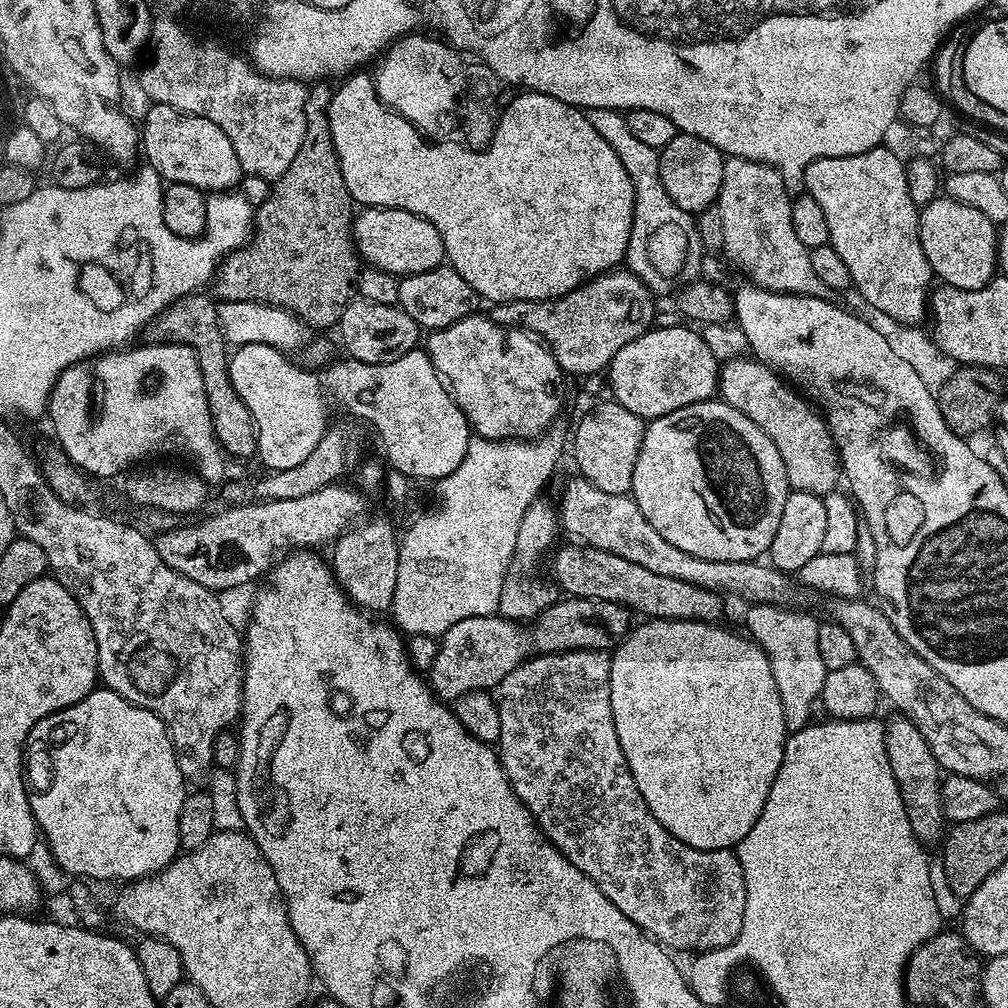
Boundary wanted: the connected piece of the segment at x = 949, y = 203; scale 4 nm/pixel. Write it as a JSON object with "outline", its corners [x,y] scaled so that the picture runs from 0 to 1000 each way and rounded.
{"outline":[[[930,196],[912,207],[913,239],[915,248],[923,260],[926,271],[936,281],[950,284],[954,288],[970,288],[978,284],[990,270],[990,226],[978,216],[978,212],[966,208],[949,198]]]}

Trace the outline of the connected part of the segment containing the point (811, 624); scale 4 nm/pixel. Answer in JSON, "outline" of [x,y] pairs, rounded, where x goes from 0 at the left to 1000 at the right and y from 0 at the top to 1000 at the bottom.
{"outline":[[[769,599],[743,600],[739,624],[762,650],[773,695],[776,696],[777,714],[784,726],[798,722],[805,715],[820,667],[812,644],[813,616],[788,604]]]}

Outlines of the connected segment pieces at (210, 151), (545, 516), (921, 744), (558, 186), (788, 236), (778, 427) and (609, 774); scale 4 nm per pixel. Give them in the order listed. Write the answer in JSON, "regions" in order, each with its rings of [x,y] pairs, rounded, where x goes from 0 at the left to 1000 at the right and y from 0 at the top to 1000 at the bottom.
{"regions":[[[[151,103],[143,115],[141,123],[141,155],[144,155],[146,166],[159,174],[167,183],[184,183],[192,185],[203,192],[228,190],[239,186],[238,179],[243,178],[240,161],[228,145],[228,137],[208,121],[192,113],[173,109],[173,105]]],[[[540,494],[529,496],[527,502],[522,506],[522,510],[518,510],[518,519],[514,522],[514,538],[510,538],[510,554],[506,558],[504,568],[498,577],[498,593],[494,593],[495,610],[501,611],[503,615],[527,617],[537,611],[547,599],[557,594],[558,588],[551,578],[539,579],[532,572],[536,559],[539,556],[541,559],[542,553],[549,547],[550,541],[553,539],[553,537],[551,538],[552,528],[556,527],[553,505],[549,501],[547,504]]],[[[885,708],[877,718],[877,735],[879,752],[883,756],[887,776],[891,776],[891,784],[895,788],[895,800],[899,800],[899,812],[903,812],[907,831],[915,839],[932,838],[938,828],[935,763],[929,757],[919,732],[911,728],[911,720],[907,720],[907,716],[903,716],[898,710]]],[[[354,69],[344,77],[338,78],[332,84],[329,99],[325,102],[325,124],[331,137],[331,149],[339,165],[343,188],[349,193],[350,199],[363,206],[407,208],[407,212],[415,212],[426,218],[438,236],[443,261],[450,268],[454,268],[454,272],[458,272],[458,276],[462,276],[462,280],[466,280],[470,288],[474,288],[477,296],[488,302],[507,298],[552,298],[565,288],[583,281],[584,278],[591,277],[598,270],[614,267],[623,253],[629,212],[627,176],[621,173],[613,153],[605,149],[605,141],[601,141],[601,137],[597,137],[597,133],[593,133],[589,125],[585,125],[582,114],[567,103],[554,101],[554,97],[546,97],[546,93],[520,89],[512,94],[516,95],[510,96],[504,104],[503,102],[499,104],[486,135],[488,144],[478,148],[477,151],[463,151],[460,148],[461,144],[456,141],[426,141],[406,119],[390,111],[374,97],[370,76],[366,72],[364,75],[361,69]]],[[[724,155],[716,165],[716,185],[708,203],[708,210],[714,213],[714,238],[718,241],[718,250],[730,266],[739,270],[745,281],[765,290],[783,290],[786,294],[820,295],[822,288],[812,280],[808,268],[804,268],[804,248],[796,244],[792,232],[788,232],[786,219],[787,195],[782,194],[782,187],[775,168],[765,167],[751,159],[741,159]]],[[[741,352],[717,358],[714,361],[712,393],[728,403],[728,407],[740,411],[740,415],[744,415],[744,419],[748,419],[748,423],[755,425],[760,435],[772,442],[785,487],[815,493],[821,488],[830,487],[832,480],[829,479],[835,476],[833,446],[816,412],[767,365],[761,365],[753,357]]],[[[599,645],[594,647],[546,647],[533,649],[528,654],[521,655],[510,665],[506,665],[506,669],[502,669],[502,673],[498,673],[494,684],[494,697],[498,712],[498,728],[494,739],[496,761],[504,770],[504,775],[508,777],[510,788],[514,788],[516,795],[526,804],[526,808],[531,812],[532,818],[536,820],[540,830],[566,857],[573,859],[573,863],[577,863],[577,867],[581,867],[581,871],[585,871],[585,875],[589,875],[589,879],[593,879],[593,883],[597,883],[597,887],[601,887],[601,891],[605,891],[605,895],[609,895],[609,899],[613,899],[613,903],[617,903],[617,907],[621,907],[621,911],[628,913],[648,933],[654,933],[660,940],[670,942],[672,945],[675,943],[693,946],[724,938],[728,935],[728,931],[732,931],[732,923],[736,923],[736,907],[740,907],[740,871],[736,867],[734,852],[725,841],[697,845],[688,839],[681,839],[681,835],[669,831],[669,827],[665,827],[665,823],[661,823],[661,819],[657,819],[657,815],[653,815],[653,812],[649,812],[649,808],[645,808],[645,800],[641,800],[637,788],[633,788],[629,768],[625,768],[625,760],[617,748],[617,740],[613,736],[613,728],[609,724],[609,708],[605,700],[606,660],[607,652]]]]}

